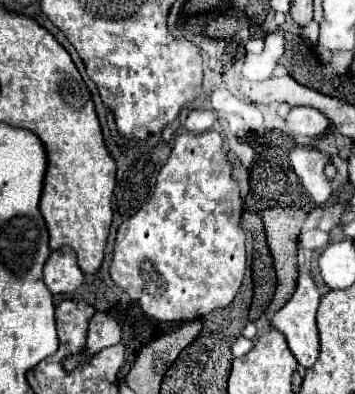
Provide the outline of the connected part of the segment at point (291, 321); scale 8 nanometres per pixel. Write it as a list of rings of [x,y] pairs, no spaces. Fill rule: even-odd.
[[[302,269],[298,277],[298,287],[292,295],[292,299],[272,317],[272,329],[280,331],[286,337],[286,343],[292,351],[292,355],[298,359],[302,367],[312,367],[320,355],[320,343],[318,343],[318,327],[316,327],[316,309],[320,303],[318,287],[310,275],[310,271]]]

